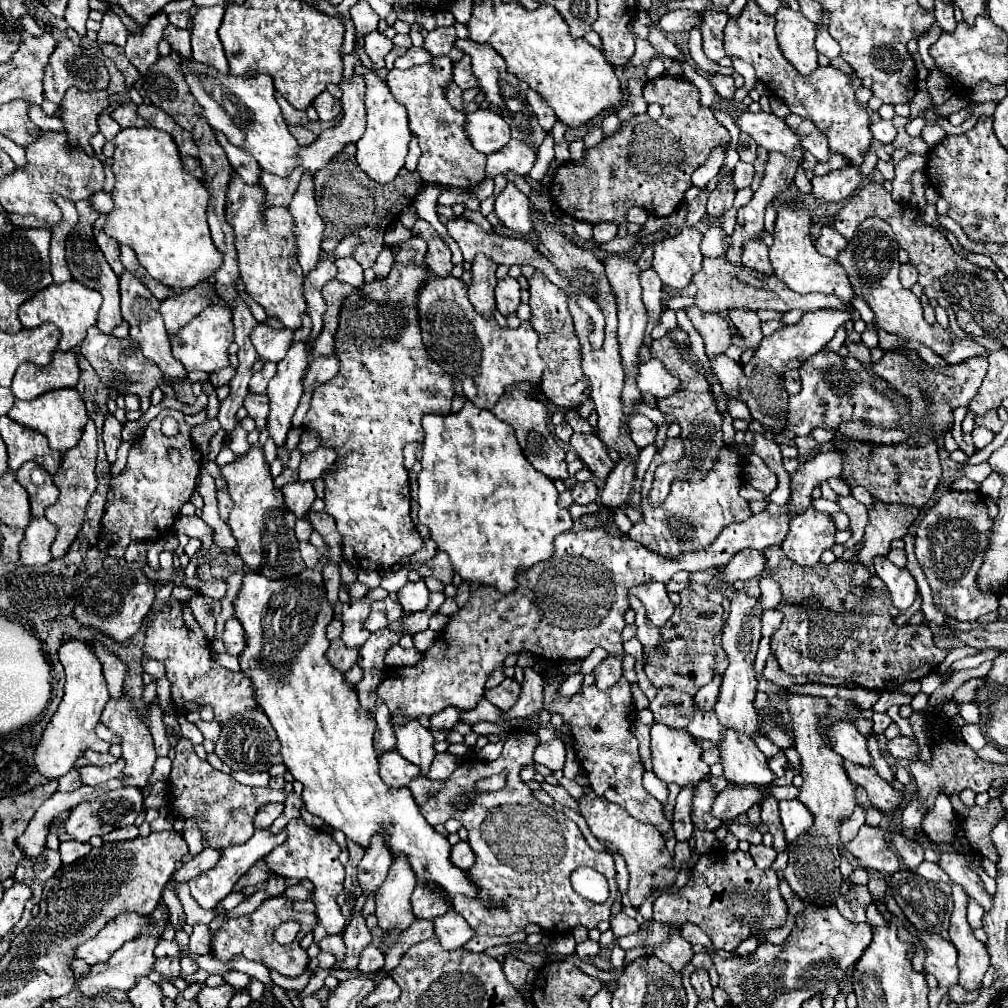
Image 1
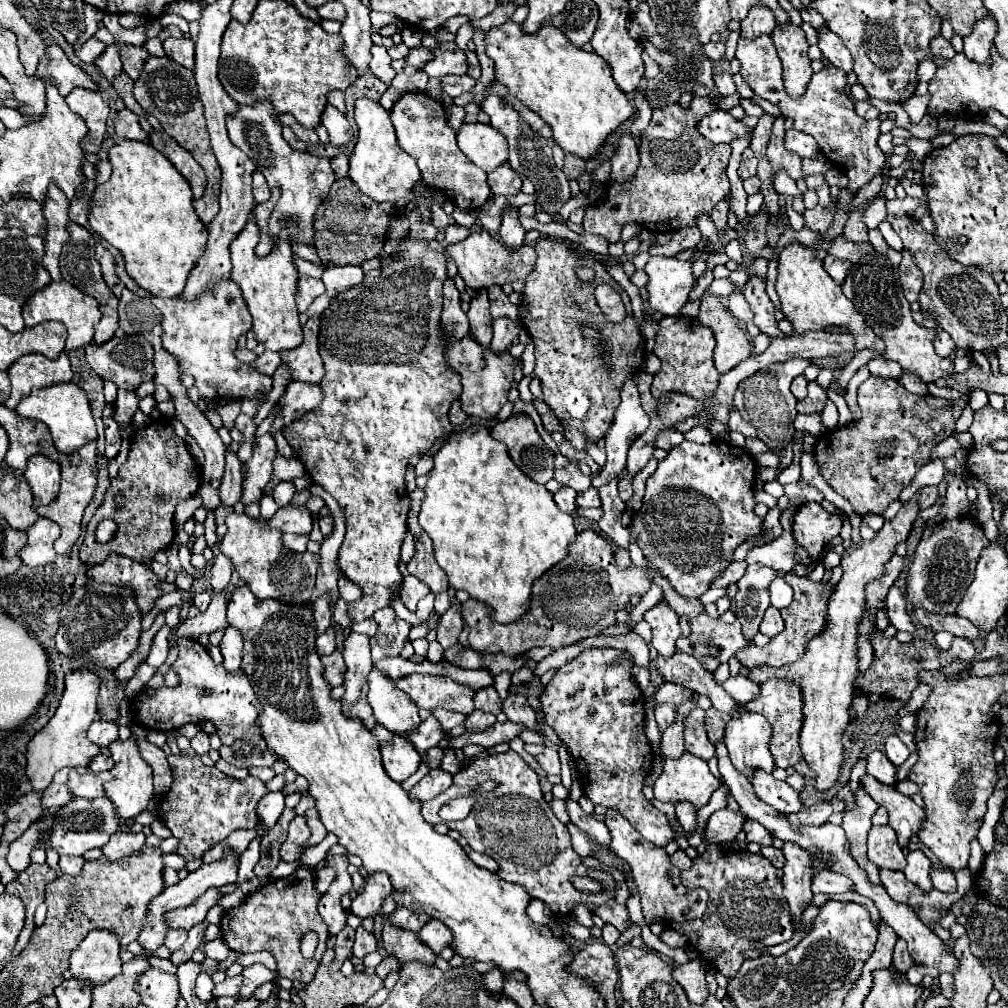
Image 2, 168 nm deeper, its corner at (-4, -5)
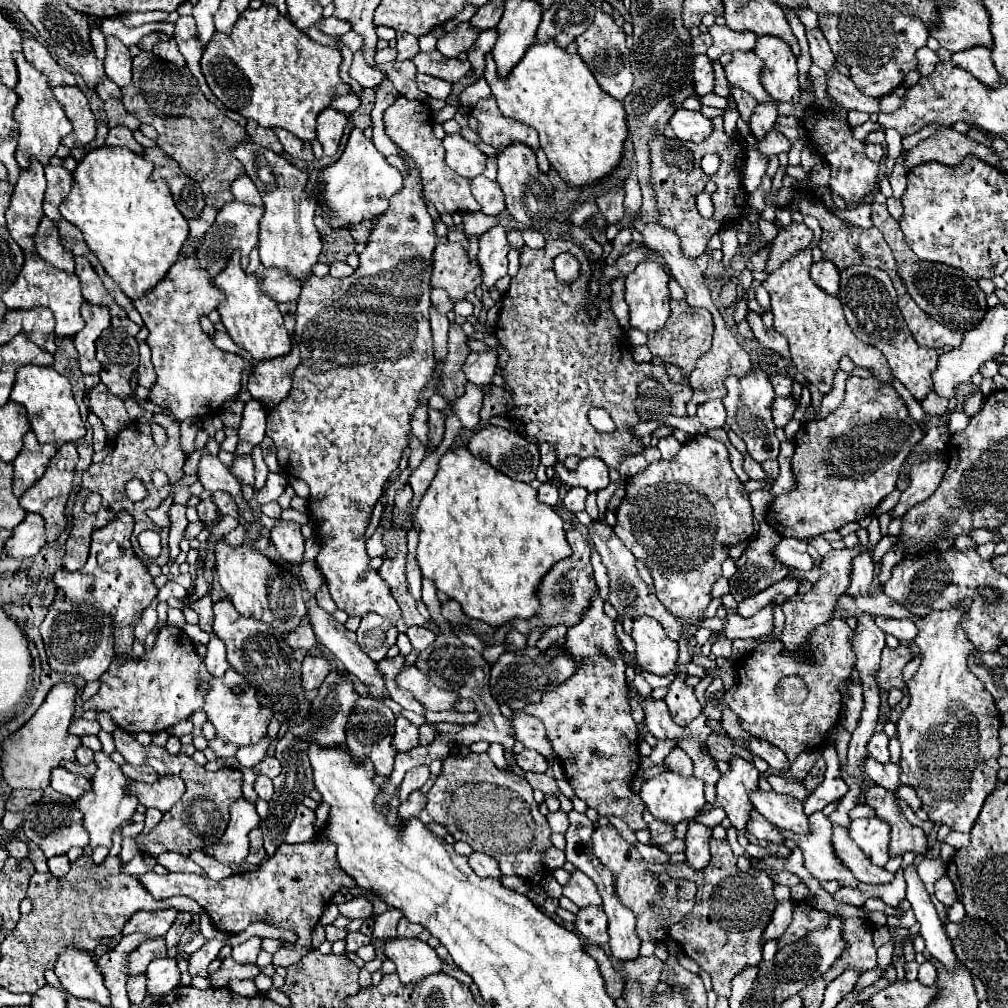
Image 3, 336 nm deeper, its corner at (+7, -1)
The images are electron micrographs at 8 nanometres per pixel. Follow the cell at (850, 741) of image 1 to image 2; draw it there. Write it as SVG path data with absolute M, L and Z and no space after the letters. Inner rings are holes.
M877 749L869 751L867 755L867 773L873 775L875 779L879 779L881 783L895 783L895 767L893 763L889 763L889 759L885 759L885 755Z

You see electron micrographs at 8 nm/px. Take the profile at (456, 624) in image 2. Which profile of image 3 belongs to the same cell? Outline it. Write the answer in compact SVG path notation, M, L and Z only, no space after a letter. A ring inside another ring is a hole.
M408 627L406 635L410 637L410 643L416 651L426 649L434 641L434 633L430 629L424 629L424 627Z

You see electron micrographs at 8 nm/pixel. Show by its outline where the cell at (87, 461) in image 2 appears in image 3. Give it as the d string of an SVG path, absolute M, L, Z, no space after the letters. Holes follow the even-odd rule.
M66 443L58 449L56 457L50 461L46 473L42 475L42 479L38 479L32 487L28 487L22 497L20 497L20 505L26 511L38 513L44 517L46 521L46 539L52 543L58 539L58 535L64 531L66 527L66 517L64 517L64 505L68 501L68 495L72 491L72 481L74 481L74 467L78 461L78 453L76 453L76 445L74 443Z

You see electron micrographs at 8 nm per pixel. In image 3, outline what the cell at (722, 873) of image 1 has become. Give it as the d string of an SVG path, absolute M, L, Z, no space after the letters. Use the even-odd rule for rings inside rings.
M710 839L710 851L712 851L712 859L710 859L708 867L702 871L694 871L694 869L686 867L686 863L666 865L666 871L670 877L694 879L694 883L698 887L694 909L680 923L674 923L670 927L670 937L674 941L678 941L682 945L682 951L690 959L694 959L702 971L706 971L712 977L712 985L714 985L716 995L728 999L730 997L730 981L746 967L762 961L762 933L774 913L776 899L774 899L774 891L772 891L772 881L766 873L758 871L756 867L750 867L748 871L740 871L736 867L736 857L734 857L728 841Z

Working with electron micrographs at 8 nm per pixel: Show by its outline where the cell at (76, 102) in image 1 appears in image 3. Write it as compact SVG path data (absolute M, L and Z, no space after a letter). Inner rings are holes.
M54 87L52 91L74 127L72 133L62 139L62 145L68 149L88 145L96 135L96 119L88 107L88 99L78 87Z

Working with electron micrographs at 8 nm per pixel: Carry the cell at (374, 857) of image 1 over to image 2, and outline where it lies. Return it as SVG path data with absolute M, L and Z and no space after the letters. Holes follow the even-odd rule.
M385 873L367 875L367 881L365 881L365 887L363 887L361 895L357 895L353 899L351 913L355 913L361 919L377 915L383 899L387 895L391 895L391 891L393 891L393 885L389 881L389 875L385 875Z

